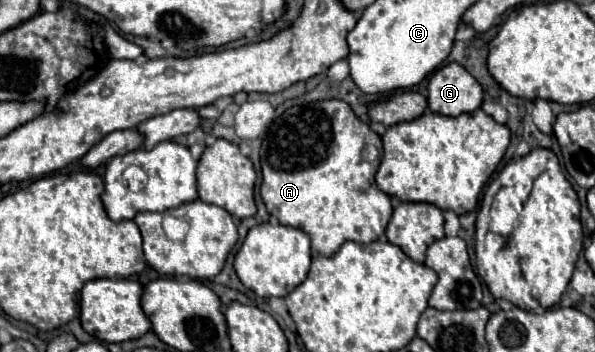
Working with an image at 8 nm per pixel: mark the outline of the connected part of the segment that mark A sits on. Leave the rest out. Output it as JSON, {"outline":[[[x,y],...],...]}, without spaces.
{"outline":[[[314,101],[302,107],[286,109],[270,127],[260,149],[264,179],[260,195],[266,209],[282,225],[302,229],[310,235],[312,249],[324,257],[332,257],[344,241],[370,243],[384,235],[392,217],[390,197],[378,191],[374,175],[382,161],[382,141],[366,123],[362,123],[346,101]]]}

